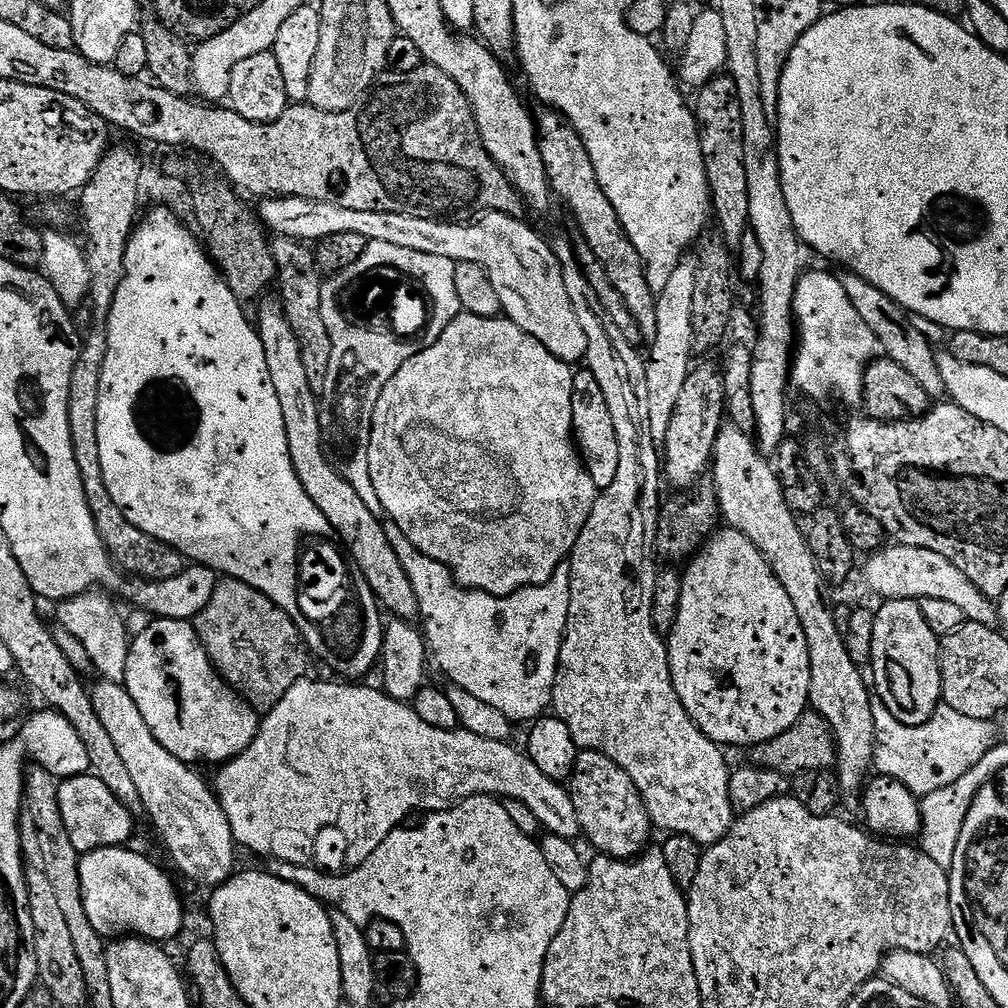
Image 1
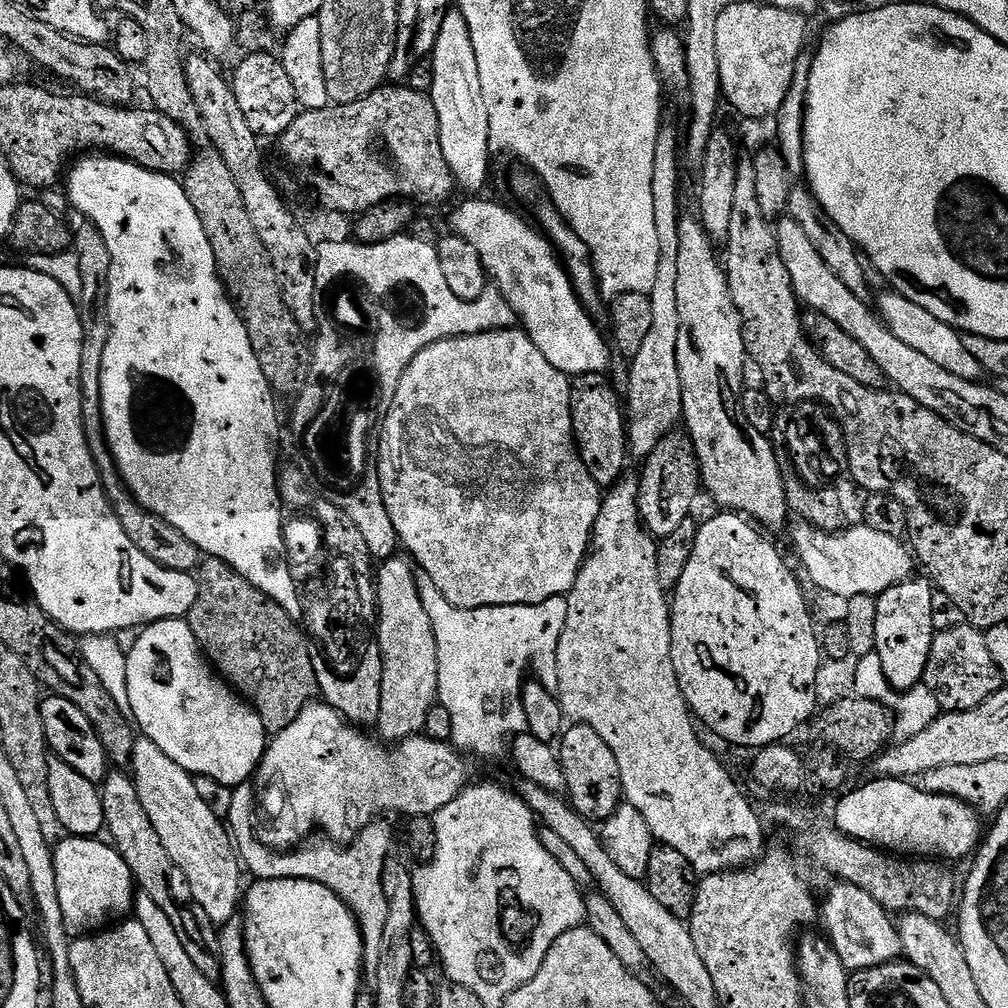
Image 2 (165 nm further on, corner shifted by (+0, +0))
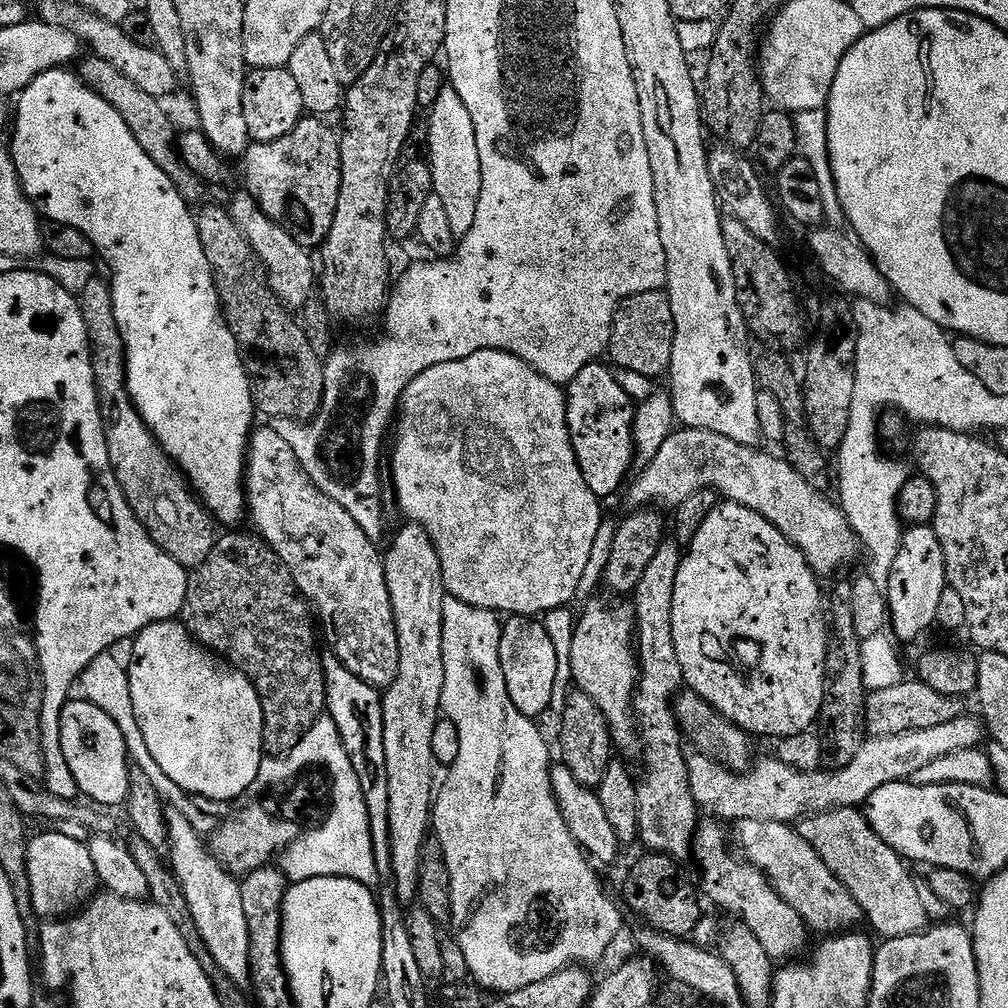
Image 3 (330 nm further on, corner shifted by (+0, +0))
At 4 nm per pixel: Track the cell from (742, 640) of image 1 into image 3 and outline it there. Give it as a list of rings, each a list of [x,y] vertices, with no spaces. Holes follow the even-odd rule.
[[[731,502],[717,503],[712,513],[702,522],[698,534],[694,534],[692,543],[683,553],[678,578],[674,582],[674,650],[678,650],[678,663],[682,666],[685,685],[698,693],[709,706],[718,710],[732,724],[738,725],[749,737],[776,736],[783,738],[790,734],[802,734],[809,731],[820,719],[820,707],[826,691],[826,654],[830,643],[830,632],[826,627],[826,616],[820,613],[820,584],[812,567],[804,555],[785,538],[782,530],[775,528],[770,521],[762,518],[754,510]]]

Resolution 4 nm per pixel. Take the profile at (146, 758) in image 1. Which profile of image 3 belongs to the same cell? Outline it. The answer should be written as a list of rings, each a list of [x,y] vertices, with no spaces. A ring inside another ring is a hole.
[[[175,810],[167,813],[168,842],[172,860],[170,869],[180,883],[190,914],[202,942],[206,946],[211,963],[220,967],[219,973],[244,990],[251,985],[250,974],[250,930],[246,926],[246,914],[242,911],[240,880],[216,863],[211,847],[205,837],[190,826],[187,818]]]

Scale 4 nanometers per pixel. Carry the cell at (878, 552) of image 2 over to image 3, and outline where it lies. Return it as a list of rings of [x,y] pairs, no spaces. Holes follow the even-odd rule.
[[[686,428],[673,430],[670,438],[662,442],[662,450],[654,454],[654,462],[643,465],[640,477],[636,481],[631,481],[627,489],[628,500],[633,505],[633,509],[640,510],[645,506],[659,506],[661,509],[675,510],[679,504],[686,502],[694,490],[712,488],[725,501],[741,504],[766,518],[789,540],[795,548],[806,558],[806,562],[812,567],[812,571],[817,577],[832,576],[835,572],[843,570],[847,564],[852,564],[856,560],[858,553],[858,541],[850,522],[844,517],[844,512],[840,509],[839,503],[832,504],[825,496],[819,492],[794,466],[790,466],[788,461],[779,455],[771,456],[768,452],[760,452],[756,448],[747,448],[730,438],[722,438],[722,434],[714,434],[705,428]]]

